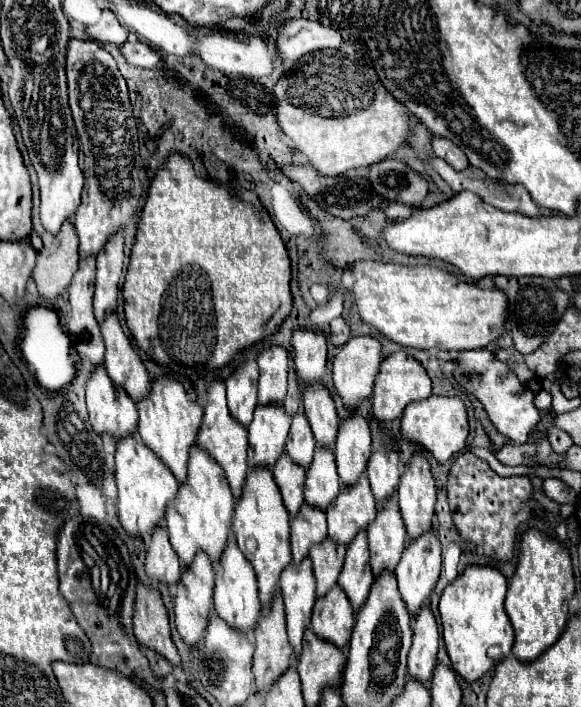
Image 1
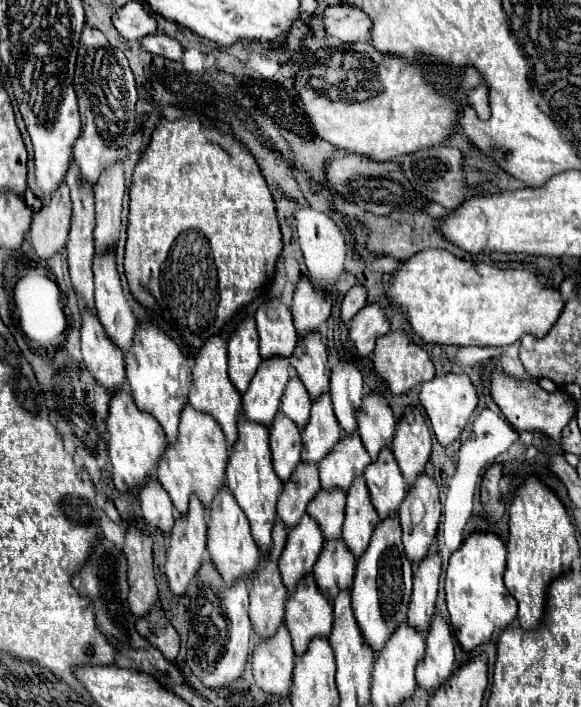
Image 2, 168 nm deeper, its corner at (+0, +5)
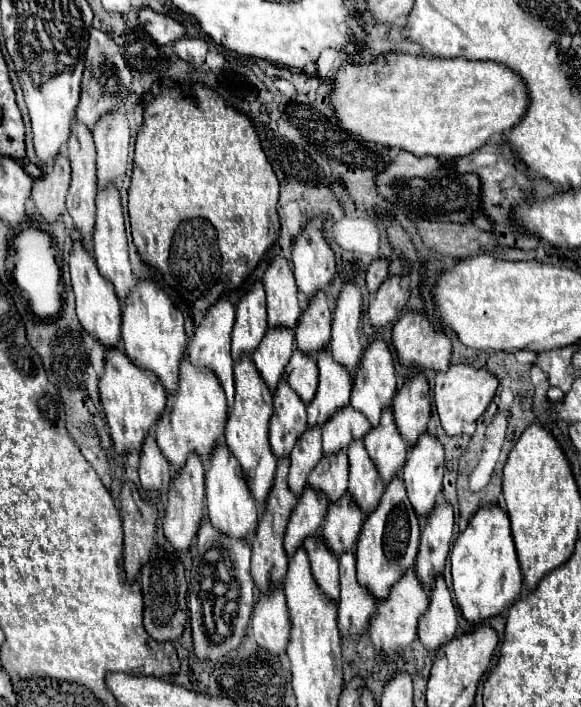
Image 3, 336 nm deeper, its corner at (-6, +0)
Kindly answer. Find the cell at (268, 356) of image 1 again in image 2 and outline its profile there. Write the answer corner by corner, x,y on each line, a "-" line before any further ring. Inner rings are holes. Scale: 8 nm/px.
274,299
262,305
256,313
256,329
260,335
260,357
262,359
290,359
298,345
298,335
292,323
290,311

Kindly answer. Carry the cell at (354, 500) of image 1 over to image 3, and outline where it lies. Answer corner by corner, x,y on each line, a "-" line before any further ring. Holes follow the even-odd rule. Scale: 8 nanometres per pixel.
350,404
334,412
322,426
322,448
324,452
338,452
348,448
350,440
364,438
370,428
368,418
354,410

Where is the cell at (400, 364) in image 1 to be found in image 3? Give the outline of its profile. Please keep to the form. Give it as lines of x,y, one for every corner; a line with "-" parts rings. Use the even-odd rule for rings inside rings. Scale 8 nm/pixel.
408,312
402,314
392,330
392,342
400,356
400,362
412,370
436,370
442,372
450,366
450,354
452,354
452,340
446,336
446,332
430,322
422,312

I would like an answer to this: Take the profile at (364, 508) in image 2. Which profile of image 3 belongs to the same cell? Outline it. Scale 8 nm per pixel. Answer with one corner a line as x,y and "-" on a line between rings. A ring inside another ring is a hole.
352,440
348,446
350,460
350,484
348,492
358,500
364,514
368,514
380,500
384,492
384,482
378,476
378,470
364,448
362,440

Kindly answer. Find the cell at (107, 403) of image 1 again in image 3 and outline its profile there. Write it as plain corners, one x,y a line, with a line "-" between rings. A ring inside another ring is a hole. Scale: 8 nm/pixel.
78,236
74,238
72,252
70,252
70,276
72,276
72,290
76,294
76,312
78,312
78,320
80,320
82,328
86,328
86,332
90,332
92,336
98,336
98,340
102,340
104,348
118,346
120,322
122,322
120,320
122,318
120,300
116,296
114,284
110,284
110,280
106,280
100,274
94,254
82,244
82,240

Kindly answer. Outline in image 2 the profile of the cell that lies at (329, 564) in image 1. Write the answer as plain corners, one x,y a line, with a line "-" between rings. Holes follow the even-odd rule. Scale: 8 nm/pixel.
320,491
320,495
316,495
316,499
308,505
308,515
318,523
324,541
336,541
342,537
344,507
346,495
342,491

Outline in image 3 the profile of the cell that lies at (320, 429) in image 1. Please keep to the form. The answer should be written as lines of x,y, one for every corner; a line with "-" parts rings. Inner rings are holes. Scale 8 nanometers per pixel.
318,290
298,318
294,330
296,346
302,348
302,352
312,352
314,356
330,342
330,324
332,324
332,310
328,306
326,292

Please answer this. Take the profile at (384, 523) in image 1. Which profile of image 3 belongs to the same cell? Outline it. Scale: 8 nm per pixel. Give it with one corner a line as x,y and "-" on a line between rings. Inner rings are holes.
392,408
382,410
380,422
376,426
372,426
370,432
364,436
364,444
384,480
384,484
388,484
390,478
394,478
394,476
400,476
402,464
406,462
408,444
396,428

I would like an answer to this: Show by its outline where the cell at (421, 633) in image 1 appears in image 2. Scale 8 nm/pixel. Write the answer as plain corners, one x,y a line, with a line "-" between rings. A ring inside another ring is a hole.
432,553
414,573
414,591
408,609
408,623
416,631
428,631
436,613
436,593
440,577
440,555

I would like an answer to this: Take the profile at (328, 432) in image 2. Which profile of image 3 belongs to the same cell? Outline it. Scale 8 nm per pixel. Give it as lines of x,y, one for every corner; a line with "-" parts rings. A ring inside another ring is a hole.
328,348
318,352
318,370
318,390
314,398
306,404
306,412
308,424
322,426
330,412
336,412
338,408
342,408
342,404
350,402
352,376
346,366
338,364
332,358

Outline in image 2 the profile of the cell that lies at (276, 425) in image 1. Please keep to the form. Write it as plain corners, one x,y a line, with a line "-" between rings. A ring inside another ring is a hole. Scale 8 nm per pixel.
272,359
272,363
262,361
256,379
252,379
252,389
248,389
248,395
242,397
244,417
270,429
280,409
288,379
290,371
284,359

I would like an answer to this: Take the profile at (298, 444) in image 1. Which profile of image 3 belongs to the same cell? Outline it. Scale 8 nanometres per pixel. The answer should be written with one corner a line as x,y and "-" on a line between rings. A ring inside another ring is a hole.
296,348
286,366
286,380
292,384
292,388
304,402
310,402
318,386
316,360
310,354
304,354

